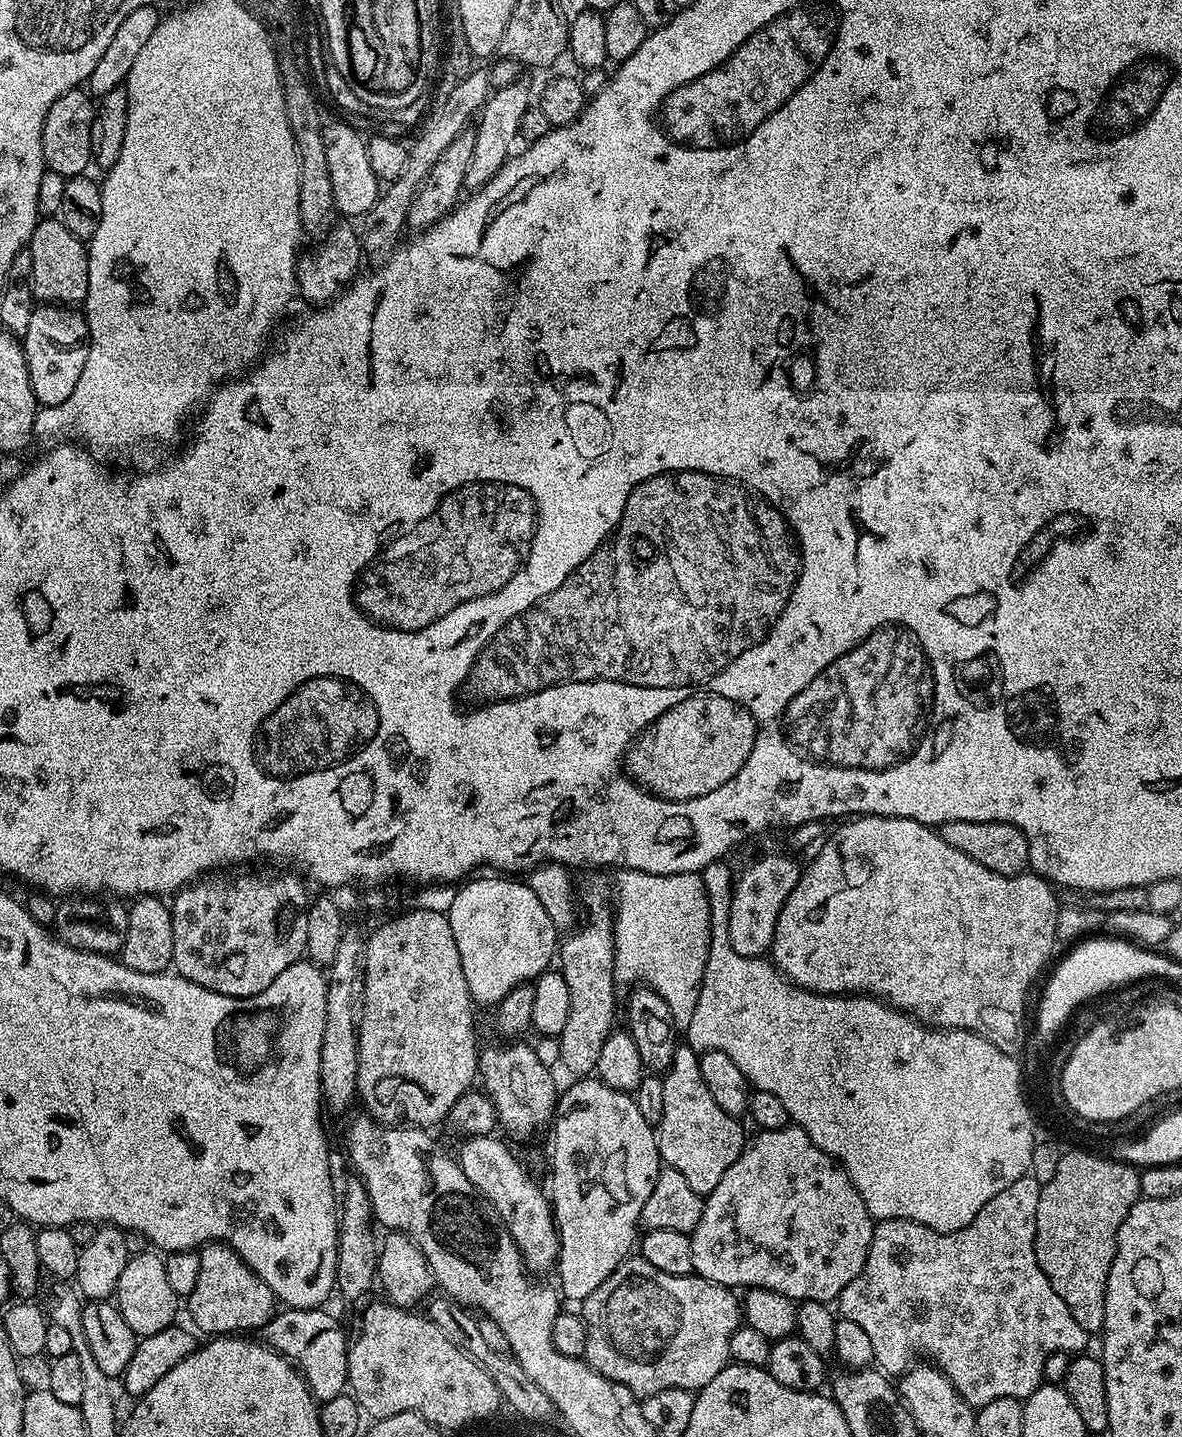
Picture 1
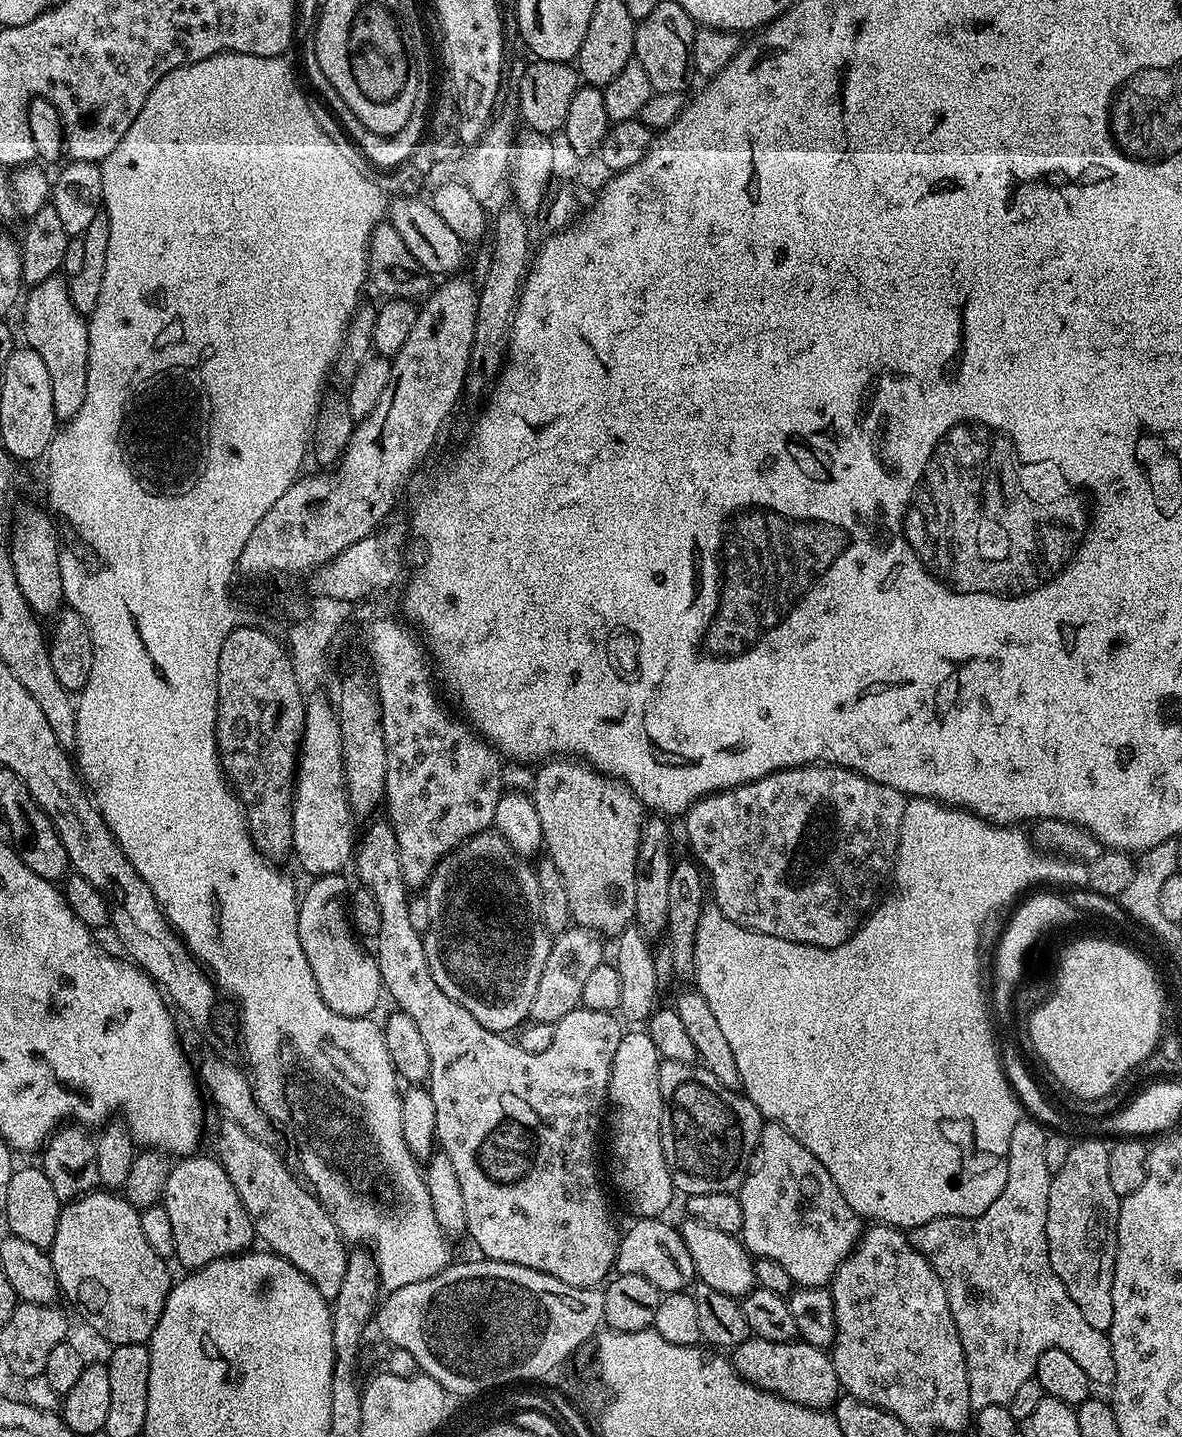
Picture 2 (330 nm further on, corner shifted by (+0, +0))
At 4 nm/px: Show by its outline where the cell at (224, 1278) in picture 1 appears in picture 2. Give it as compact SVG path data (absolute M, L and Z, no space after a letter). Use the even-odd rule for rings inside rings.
M193 1154L173 1163L170 1178L166 1178L166 1190L162 1201L167 1216L170 1217L174 1229L175 1263L180 1263L184 1270L195 1270L214 1262L218 1258L239 1256L253 1247L254 1229L250 1214L242 1206L242 1198L238 1198L238 1190L234 1190L234 1182L226 1174L215 1155L200 1156Z

